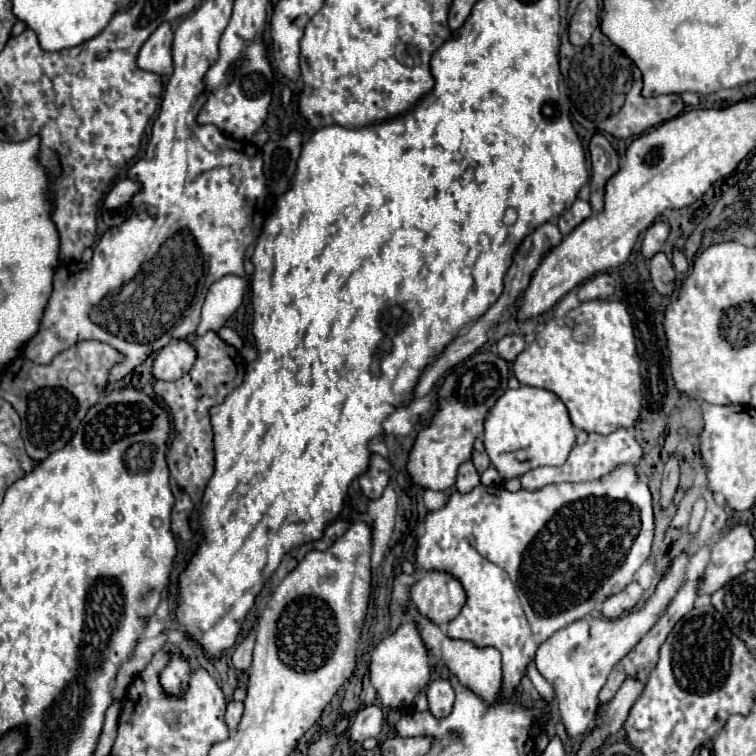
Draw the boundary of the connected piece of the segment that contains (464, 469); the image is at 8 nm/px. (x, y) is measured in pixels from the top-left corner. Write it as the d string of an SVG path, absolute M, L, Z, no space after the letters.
M466 461L460 465L458 469L458 479L456 479L456 491L458 493L468 493L472 491L474 487L480 485L480 475L476 473L472 461Z

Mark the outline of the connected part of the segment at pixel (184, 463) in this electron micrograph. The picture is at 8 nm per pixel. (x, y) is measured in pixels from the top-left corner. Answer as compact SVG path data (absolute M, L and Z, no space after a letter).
M214 331L196 337L192 345L198 353L194 367L178 381L168 381L168 383L156 381L154 385L156 395L160 395L166 401L174 419L176 437L170 443L166 459L170 467L170 487L176 499L172 509L172 531L180 539L192 537L188 517L194 511L194 507L200 503L214 471L214 433L210 425L210 407L220 405L220 401L224 401L224 397L244 381L244 371L246 371L240 353L228 343L224 343Z

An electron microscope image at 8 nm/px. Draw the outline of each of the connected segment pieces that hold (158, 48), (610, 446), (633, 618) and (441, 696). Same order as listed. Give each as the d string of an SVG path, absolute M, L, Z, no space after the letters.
M162 23L138 53L138 67L158 75L172 73L172 29L170 23Z
M618 429L610 435L588 435L588 441L584 445L576 445L566 463L560 465L560 467L538 467L538 469L532 469L528 473L524 473L520 477L522 481L522 489L528 489L528 491L536 491L536 489L542 489L544 485L552 485L552 483L584 483L584 481L596 481L600 477L604 477L606 473L610 473L616 465L620 463L632 463L636 465L642 457L642 449L640 445L636 443L636 439L632 437L632 433L628 429Z
M680 553L672 559L670 569L664 573L656 591L648 597L642 609L634 609L618 619L580 619L570 623L568 627L556 631L548 641L538 647L536 667L546 677L552 679L556 701L560 707L560 717L566 727L568 737L582 737L590 723L594 721L596 709L600 707L598 693L604 687L612 667L632 651L632 647L648 633L648 629L658 621L660 613L668 607L674 593L686 579L686 565L690 561L688 553Z
M436 679L428 685L428 711L434 717L446 717L452 711L454 689L448 679Z

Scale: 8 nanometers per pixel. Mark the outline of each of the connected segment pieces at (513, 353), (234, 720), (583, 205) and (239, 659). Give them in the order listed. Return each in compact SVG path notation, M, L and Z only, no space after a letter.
M506 335L504 339L498 341L498 355L512 363L524 347L526 347L526 341L522 335Z
M230 701L228 703L228 709L226 709L226 725L228 725L230 733L236 733L236 727L240 723L240 719L242 719L242 709L244 707L238 701Z
M576 199L574 205L562 215L558 217L558 229L560 233L566 237L576 225L580 225L584 219L588 219L592 215L592 209L590 209L590 203L588 201L582 201L582 199Z
M250 631L250 635L236 647L234 655L232 655L232 663L238 671L246 671L252 663L252 649L254 649L254 631Z

